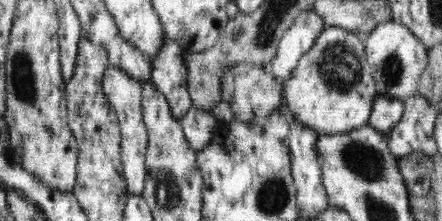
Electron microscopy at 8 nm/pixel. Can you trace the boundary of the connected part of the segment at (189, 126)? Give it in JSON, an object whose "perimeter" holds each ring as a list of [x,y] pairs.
{"perimeter":[[[193,105],[179,120],[187,141],[196,153],[209,145],[219,126],[219,121],[211,112],[200,110]]]}

